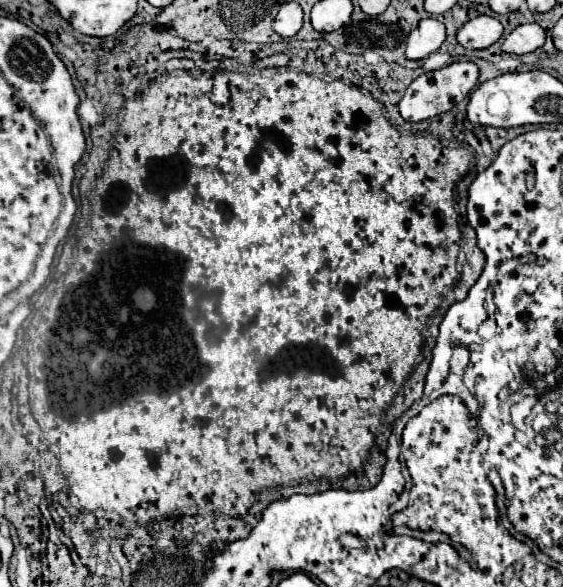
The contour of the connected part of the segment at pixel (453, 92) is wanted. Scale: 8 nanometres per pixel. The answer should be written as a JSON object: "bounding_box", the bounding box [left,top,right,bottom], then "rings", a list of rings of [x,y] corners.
{"bounding_box":[399,62,479,122],"rings":[[[453,62],[445,68],[433,70],[433,72],[425,72],[419,78],[415,78],[409,88],[405,90],[403,100],[399,102],[399,112],[407,122],[421,122],[421,120],[429,120],[437,114],[443,114],[447,110],[451,110],[457,102],[461,102],[477,84],[477,76],[479,70],[473,62]]]}

